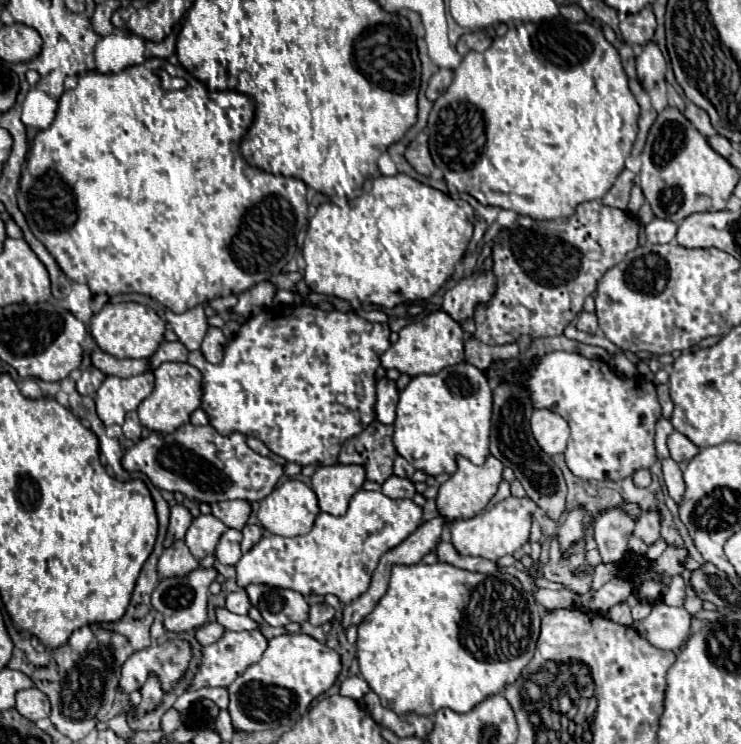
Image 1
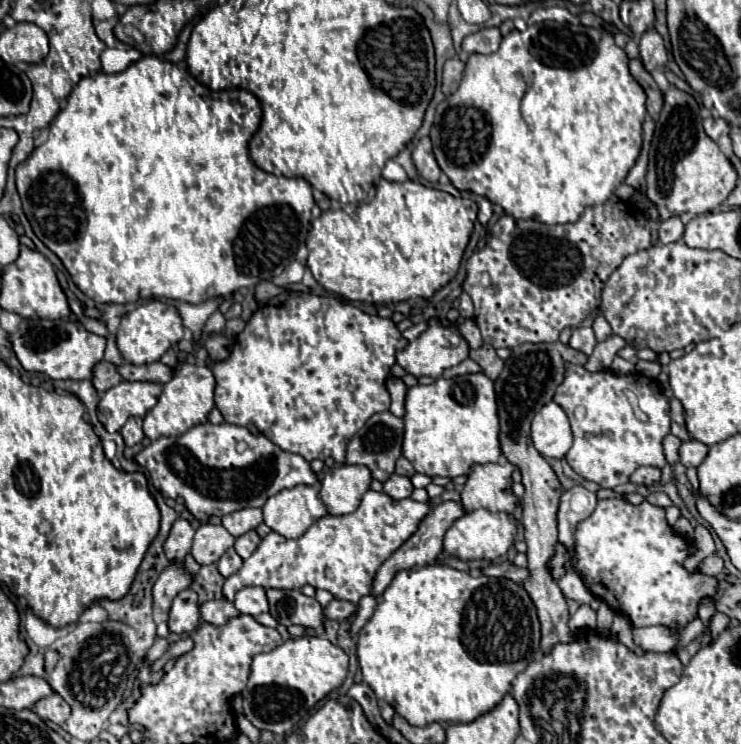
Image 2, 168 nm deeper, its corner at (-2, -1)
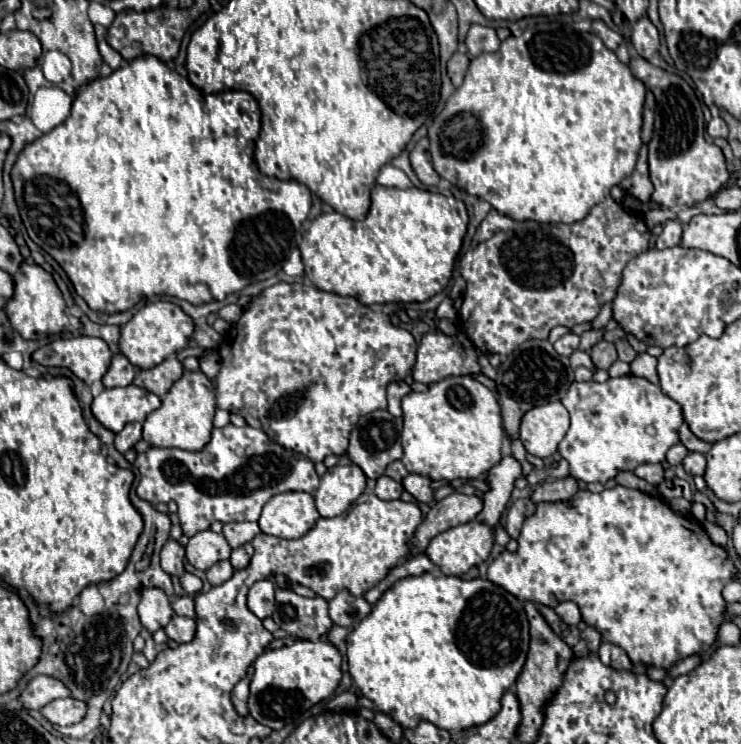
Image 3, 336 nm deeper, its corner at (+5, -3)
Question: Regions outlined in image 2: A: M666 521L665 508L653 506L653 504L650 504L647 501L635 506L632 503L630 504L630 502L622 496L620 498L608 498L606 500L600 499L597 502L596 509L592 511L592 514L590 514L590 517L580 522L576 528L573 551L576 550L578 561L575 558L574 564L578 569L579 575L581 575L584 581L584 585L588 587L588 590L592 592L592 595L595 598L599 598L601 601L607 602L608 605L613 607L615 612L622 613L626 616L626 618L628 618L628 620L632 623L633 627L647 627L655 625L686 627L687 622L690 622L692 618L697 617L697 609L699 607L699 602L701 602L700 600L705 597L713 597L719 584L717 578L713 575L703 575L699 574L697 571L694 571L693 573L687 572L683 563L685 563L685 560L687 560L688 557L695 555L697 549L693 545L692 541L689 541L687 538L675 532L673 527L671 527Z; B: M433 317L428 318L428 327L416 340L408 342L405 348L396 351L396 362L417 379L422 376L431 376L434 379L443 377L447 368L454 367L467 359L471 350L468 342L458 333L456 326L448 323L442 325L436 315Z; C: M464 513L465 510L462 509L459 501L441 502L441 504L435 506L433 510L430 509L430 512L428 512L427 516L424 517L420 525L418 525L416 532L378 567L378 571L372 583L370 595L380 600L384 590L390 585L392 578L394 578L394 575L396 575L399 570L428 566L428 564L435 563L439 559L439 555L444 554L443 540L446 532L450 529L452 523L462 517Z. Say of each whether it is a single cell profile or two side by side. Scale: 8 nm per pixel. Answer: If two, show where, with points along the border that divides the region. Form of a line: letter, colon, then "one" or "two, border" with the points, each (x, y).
A: one
B: one
C: one

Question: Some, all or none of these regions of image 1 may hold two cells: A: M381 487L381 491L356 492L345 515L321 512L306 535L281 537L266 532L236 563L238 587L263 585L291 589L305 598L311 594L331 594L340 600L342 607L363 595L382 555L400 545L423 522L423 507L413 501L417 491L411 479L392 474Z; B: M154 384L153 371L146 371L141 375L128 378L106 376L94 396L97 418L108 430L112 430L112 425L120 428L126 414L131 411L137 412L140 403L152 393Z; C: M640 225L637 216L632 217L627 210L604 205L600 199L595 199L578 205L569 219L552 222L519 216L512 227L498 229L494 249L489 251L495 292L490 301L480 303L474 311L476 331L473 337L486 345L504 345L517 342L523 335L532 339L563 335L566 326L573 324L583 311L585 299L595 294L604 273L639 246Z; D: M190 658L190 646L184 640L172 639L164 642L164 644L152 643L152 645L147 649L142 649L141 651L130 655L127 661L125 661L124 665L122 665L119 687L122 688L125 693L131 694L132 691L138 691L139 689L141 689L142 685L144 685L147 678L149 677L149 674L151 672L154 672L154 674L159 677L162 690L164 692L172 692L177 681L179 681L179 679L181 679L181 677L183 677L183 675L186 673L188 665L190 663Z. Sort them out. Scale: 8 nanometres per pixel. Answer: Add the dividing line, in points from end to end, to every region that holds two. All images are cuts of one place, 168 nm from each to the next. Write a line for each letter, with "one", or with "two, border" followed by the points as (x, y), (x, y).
A: two, border (380, 492), (392, 498), (407, 497), (412, 499)
B: one
C: one
D: one

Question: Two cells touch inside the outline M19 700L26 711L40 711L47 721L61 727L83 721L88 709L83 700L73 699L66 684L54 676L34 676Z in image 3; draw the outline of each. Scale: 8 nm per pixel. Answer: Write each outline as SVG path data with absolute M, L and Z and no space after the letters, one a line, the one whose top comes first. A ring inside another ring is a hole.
M38 675L28 682L19 700L22 701L26 711L40 711L51 701L70 696L70 689L62 683L62 680L54 676Z
M70 697L58 698L46 704L40 713L56 726L71 726L83 721L86 716L88 705L83 700Z

